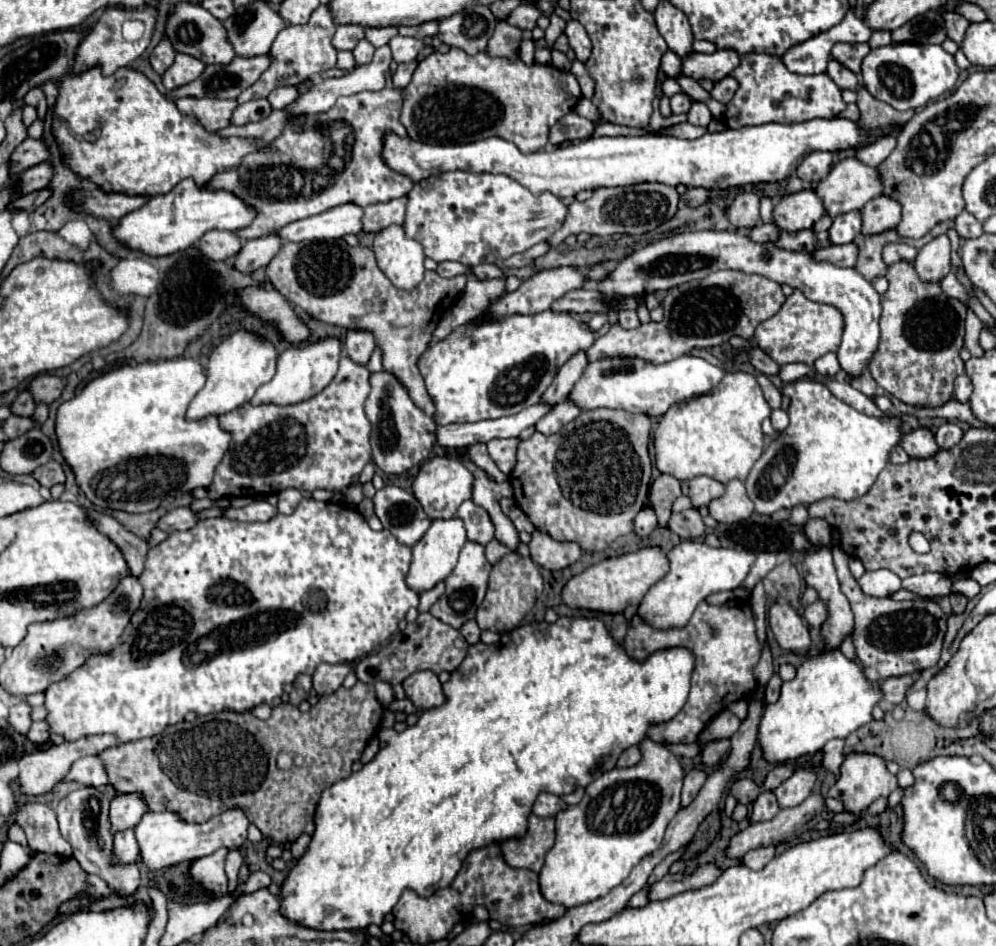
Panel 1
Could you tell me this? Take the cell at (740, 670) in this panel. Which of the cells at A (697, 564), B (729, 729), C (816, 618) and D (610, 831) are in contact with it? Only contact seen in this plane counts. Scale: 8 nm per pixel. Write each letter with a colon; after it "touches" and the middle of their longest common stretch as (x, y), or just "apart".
A: touches (669, 626)
B: touches (709, 722)
C: apart
D: touches (655, 741)

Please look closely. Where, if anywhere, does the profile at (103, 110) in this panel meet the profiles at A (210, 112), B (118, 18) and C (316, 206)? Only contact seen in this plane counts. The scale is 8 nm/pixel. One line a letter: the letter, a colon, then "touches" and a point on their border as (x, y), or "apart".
A: touches (195, 116)
B: touches (100, 69)
C: touches (238, 166)

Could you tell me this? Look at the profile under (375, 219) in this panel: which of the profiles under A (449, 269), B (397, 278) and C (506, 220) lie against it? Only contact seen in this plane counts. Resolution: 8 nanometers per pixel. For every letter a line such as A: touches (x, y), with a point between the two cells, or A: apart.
A: apart
B: touches (388, 226)
C: touches (405, 209)

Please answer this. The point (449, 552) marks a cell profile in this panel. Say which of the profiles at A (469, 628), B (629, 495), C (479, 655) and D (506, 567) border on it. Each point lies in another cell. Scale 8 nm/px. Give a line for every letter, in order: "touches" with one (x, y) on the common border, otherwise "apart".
A: apart
B: apart
C: apart
D: apart

